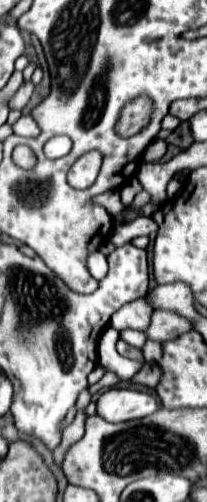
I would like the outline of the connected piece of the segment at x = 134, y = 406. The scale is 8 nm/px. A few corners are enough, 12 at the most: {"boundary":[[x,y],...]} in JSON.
{"boundary":[[108,389],[96,413],[110,423],[142,419],[158,409],[150,393]]}

